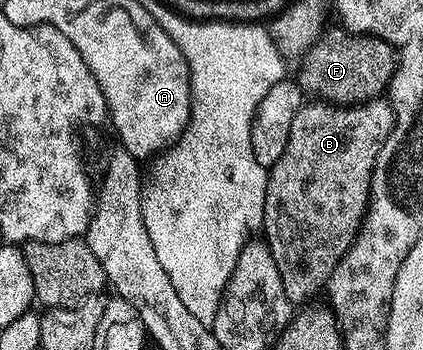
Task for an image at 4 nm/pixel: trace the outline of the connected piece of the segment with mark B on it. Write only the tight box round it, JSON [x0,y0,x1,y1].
[260,97,394,305]

